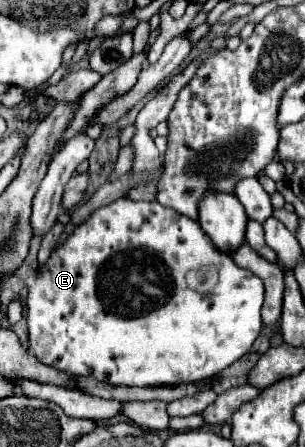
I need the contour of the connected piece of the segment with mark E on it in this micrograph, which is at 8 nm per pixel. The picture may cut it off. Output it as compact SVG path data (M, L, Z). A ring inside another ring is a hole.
M118 199L106 207L100 207L92 213L92 217L78 225L74 233L68 237L68 241L58 247L44 269L34 277L34 283L28 287L28 297L24 301L26 315L28 315L28 337L30 337L30 351L46 365L56 367L64 373L76 375L76 377L94 377L98 381L110 381L112 385L136 385L136 387L150 387L150 385L178 385L186 381L202 381L206 377L214 377L222 373L226 367L230 367L234 361L238 361L242 355L246 355L260 335L262 319L260 309L264 303L264 285L258 277L254 277L248 269L240 269L234 265L232 257L228 253L222 253L214 249L210 237L202 231L202 227L196 221L190 221L190 217L176 213L174 209L162 207L158 201L132 201L132 199ZM200 269L216 269L216 283L212 285L212 275L200 275L202 287L200 291L190 289L186 285L188 271L200 271Z

